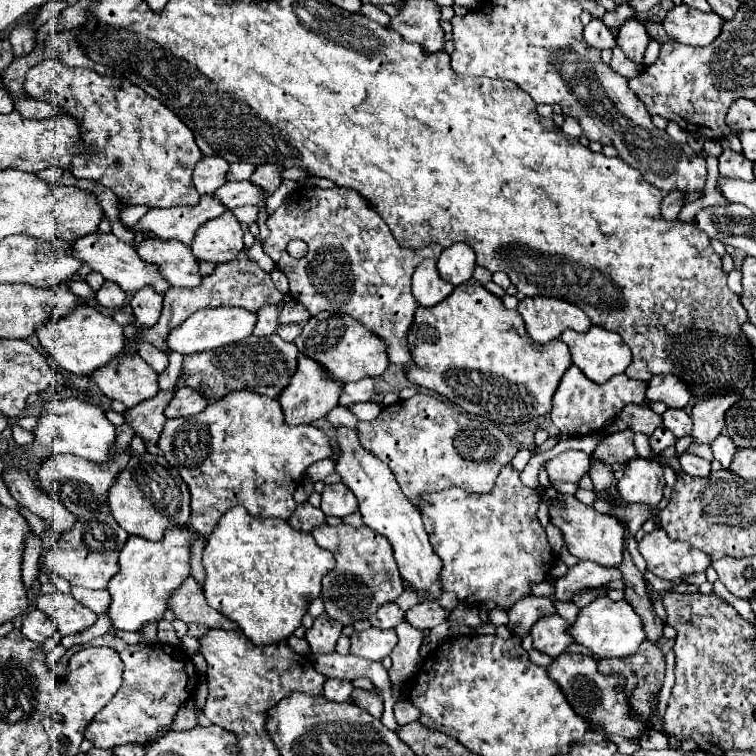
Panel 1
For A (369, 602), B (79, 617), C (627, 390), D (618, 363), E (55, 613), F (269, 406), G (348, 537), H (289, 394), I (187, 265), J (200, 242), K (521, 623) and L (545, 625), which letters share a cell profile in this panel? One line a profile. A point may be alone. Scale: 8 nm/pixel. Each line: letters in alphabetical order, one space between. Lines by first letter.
A G
B E
C
D
F
H
I
J
K
L

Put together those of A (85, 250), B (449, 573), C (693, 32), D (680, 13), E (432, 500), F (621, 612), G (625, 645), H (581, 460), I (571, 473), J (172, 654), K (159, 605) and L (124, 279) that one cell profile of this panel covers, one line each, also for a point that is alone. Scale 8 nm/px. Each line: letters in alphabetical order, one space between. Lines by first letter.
A L
B E
C D
F G
H I
J
K

